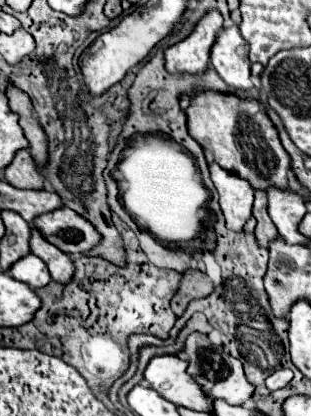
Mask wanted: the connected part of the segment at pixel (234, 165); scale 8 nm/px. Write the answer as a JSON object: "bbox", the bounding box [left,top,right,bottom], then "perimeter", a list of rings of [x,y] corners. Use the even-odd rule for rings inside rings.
{"bbox":[187,91,291,189],"perimeter":[[[207,91],[191,97],[187,117],[189,135],[203,149],[209,149],[213,153],[215,163],[221,165],[225,171],[239,175],[253,189],[287,189],[287,171],[291,167],[291,157],[281,145],[279,133],[259,101]]]}

